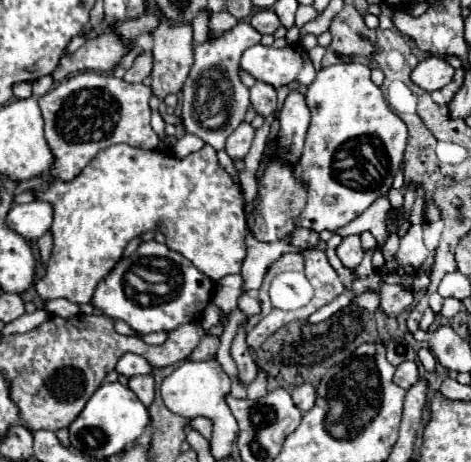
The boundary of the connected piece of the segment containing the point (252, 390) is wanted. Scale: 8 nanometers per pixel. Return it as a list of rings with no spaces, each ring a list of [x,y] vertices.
[[[259,369],[257,377],[247,385],[247,393],[249,393],[249,399],[259,399],[269,393],[267,391],[267,373],[263,369]]]

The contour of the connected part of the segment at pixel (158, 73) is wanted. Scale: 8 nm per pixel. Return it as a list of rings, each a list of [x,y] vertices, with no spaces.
[[[161,21],[159,27],[151,35],[155,39],[155,45],[153,45],[155,63],[153,63],[149,87],[151,87],[153,95],[163,101],[167,95],[181,91],[185,77],[193,65],[193,43],[191,43],[193,29],[191,29],[191,25],[171,25],[169,21]]]

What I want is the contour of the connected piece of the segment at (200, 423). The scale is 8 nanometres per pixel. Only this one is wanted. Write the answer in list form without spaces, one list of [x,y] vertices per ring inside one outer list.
[[[193,417],[193,419],[189,419],[189,421],[187,421],[187,425],[189,425],[191,429],[195,429],[195,431],[199,431],[205,439],[209,439],[209,437],[211,437],[213,421],[209,421],[207,417]]]

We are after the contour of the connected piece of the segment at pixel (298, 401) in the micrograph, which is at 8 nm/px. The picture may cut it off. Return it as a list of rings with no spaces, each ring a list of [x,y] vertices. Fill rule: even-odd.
[[[299,385],[291,395],[293,395],[295,405],[297,405],[303,413],[309,411],[309,409],[315,405],[315,399],[317,399],[317,393],[315,393],[315,387],[313,387],[313,385]]]

